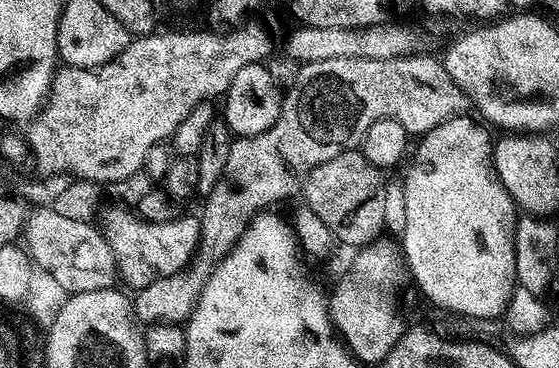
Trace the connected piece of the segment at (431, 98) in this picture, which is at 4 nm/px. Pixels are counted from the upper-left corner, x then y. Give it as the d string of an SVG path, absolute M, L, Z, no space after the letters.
M430 53L414 54L408 58L394 58L393 60L361 60L360 58L338 58L337 60L317 60L316 62L304 62L298 67L299 75L291 82L291 87L286 87L283 94L283 103L279 109L277 120L265 132L261 132L252 138L236 137L232 141L229 148L229 161L225 163L225 172L221 172L221 180L217 180L215 187L207 193L203 206L203 214L198 215L199 220L199 242L195 246L195 254L192 256L185 268L181 268L177 272L173 272L173 276L161 276L157 280L153 280L153 284L149 284L145 288L137 291L133 298L135 307L135 316L140 323L150 324L152 322L177 322L182 323L190 317L195 309L196 300L199 299L200 292L203 291L209 276L215 271L215 266L221 259L234 248L237 240L245 232L247 225L251 223L252 218L256 214L266 211L274 202L283 202L286 198L291 198L300 193L303 189L303 181L309 176L309 172L313 172L313 168L317 168L317 164L325 164L325 160L333 160L333 156L341 156L341 152L353 150L363 145L363 137L365 132L369 132L369 128L373 124L377 124L377 120L397 120L397 124L401 124L401 128L405 128L408 135L422 136L428 134L433 128L437 128L437 124L441 124L450 118L460 117L464 113L463 109L468 109L469 103L467 97L461 92L461 88L457 88L457 84L453 84L453 76L449 76L449 72L445 72L442 61L438 57L431 58Z

